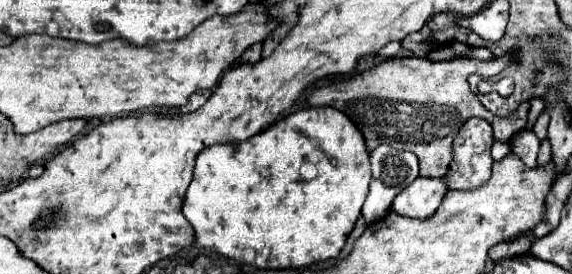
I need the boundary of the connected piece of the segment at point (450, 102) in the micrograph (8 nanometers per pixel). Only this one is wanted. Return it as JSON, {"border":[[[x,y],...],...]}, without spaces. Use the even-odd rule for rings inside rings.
{"border":[[[509,53],[491,61],[457,57],[445,63],[435,63],[415,55],[395,57],[375,65],[369,71],[357,73],[351,79],[341,79],[315,89],[307,97],[307,103],[313,107],[335,107],[343,111],[361,129],[369,151],[381,143],[411,151],[419,157],[421,175],[435,177],[447,173],[449,163],[453,161],[453,139],[469,117],[481,117],[489,121],[495,131],[495,139],[501,143],[509,143],[509,139],[527,125],[529,103],[521,103],[511,117],[497,117],[489,113],[477,95],[473,95],[469,89],[469,75],[477,73],[481,77],[491,77],[493,73],[501,73],[509,63]]]}

